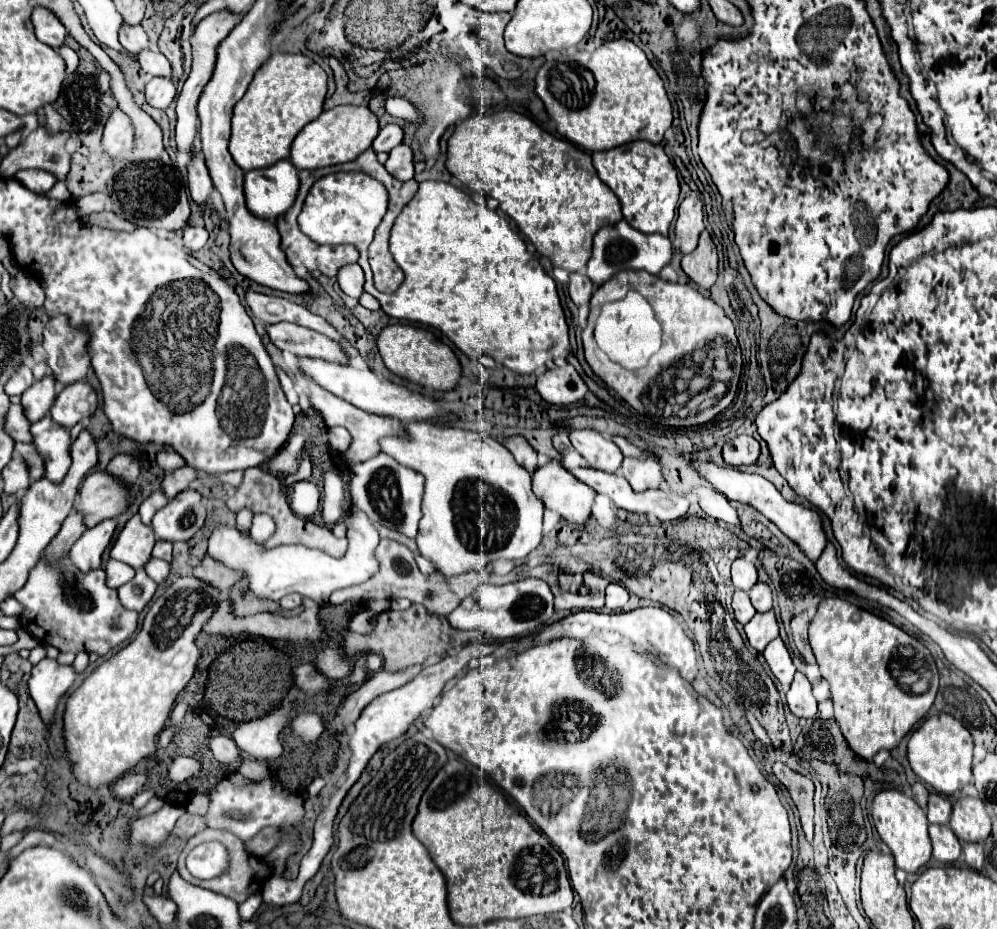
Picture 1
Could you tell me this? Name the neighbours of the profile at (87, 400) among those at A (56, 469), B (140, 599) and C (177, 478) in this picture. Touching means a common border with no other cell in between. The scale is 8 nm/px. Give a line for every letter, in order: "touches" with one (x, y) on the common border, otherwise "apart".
A: touches (56, 422)
B: apart
C: apart

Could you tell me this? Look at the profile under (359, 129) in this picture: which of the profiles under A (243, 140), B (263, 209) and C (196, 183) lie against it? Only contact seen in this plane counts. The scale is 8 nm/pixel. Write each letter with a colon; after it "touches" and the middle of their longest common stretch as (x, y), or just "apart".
A: touches (300, 131)
B: touches (292, 164)
C: apart

